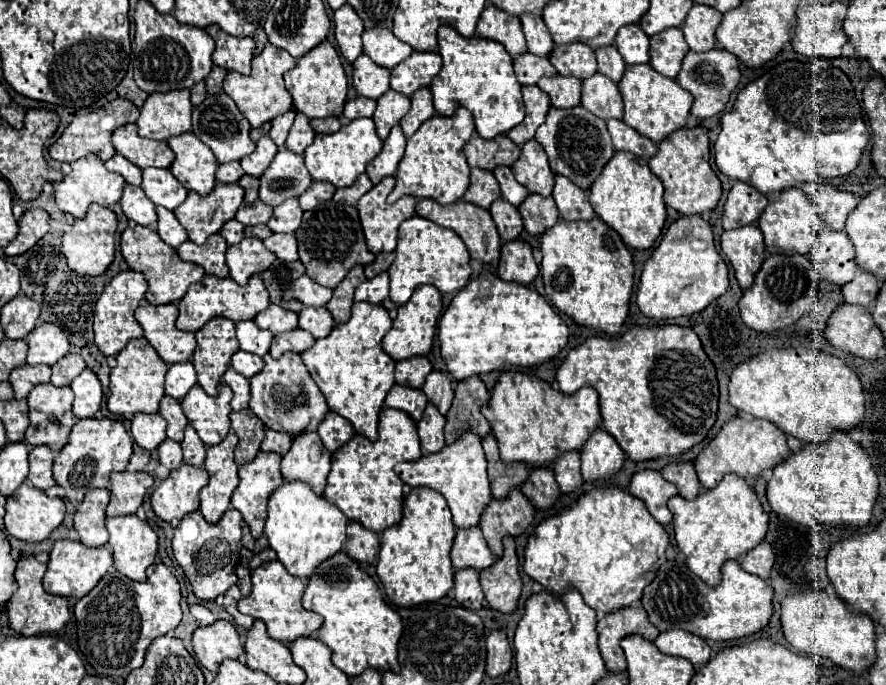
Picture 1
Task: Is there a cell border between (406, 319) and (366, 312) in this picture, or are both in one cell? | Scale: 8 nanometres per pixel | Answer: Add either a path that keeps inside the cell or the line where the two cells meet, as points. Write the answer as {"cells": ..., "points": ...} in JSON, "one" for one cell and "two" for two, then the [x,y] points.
{"cells":"two","points":[[393,315],[392,327],[383,337],[382,346],[385,353],[396,362]]}

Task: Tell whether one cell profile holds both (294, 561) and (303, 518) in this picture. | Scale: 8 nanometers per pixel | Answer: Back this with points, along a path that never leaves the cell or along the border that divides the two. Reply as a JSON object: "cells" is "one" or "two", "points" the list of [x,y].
{"cells":"one","points":[[302,542]]}

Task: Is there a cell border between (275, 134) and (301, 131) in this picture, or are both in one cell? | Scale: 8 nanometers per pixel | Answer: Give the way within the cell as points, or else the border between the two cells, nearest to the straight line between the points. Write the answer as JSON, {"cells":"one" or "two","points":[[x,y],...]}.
{"cells":"two","points":[[285,146],[289,131],[291,130],[291,127],[293,126],[296,117],[296,112]]}

